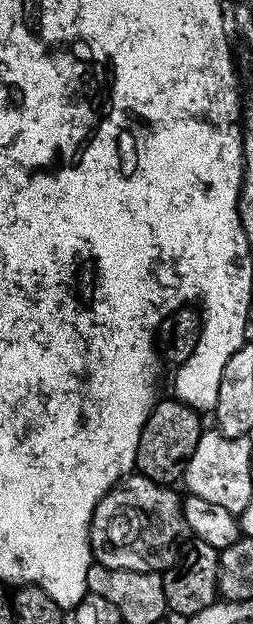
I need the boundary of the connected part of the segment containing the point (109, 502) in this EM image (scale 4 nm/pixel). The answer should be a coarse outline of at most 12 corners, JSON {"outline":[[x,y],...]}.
{"outline":[[123,477],[94,509],[93,560],[162,573],[188,530],[174,491]]}

